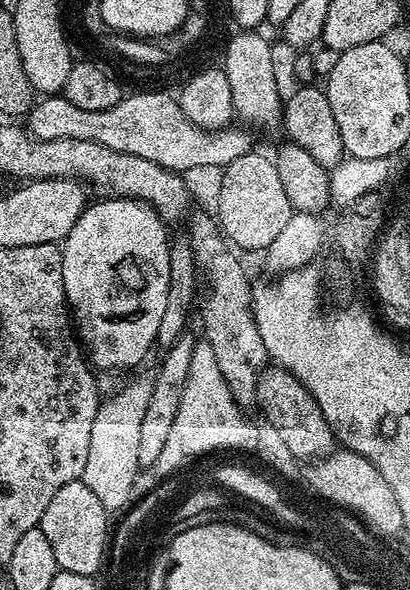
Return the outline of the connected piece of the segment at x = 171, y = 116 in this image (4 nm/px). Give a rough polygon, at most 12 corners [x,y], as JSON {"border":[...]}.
{"border":[[134,93],[104,111],[37,100],[41,141],[84,139],[179,175],[255,148],[249,128],[202,129],[177,96]]}

